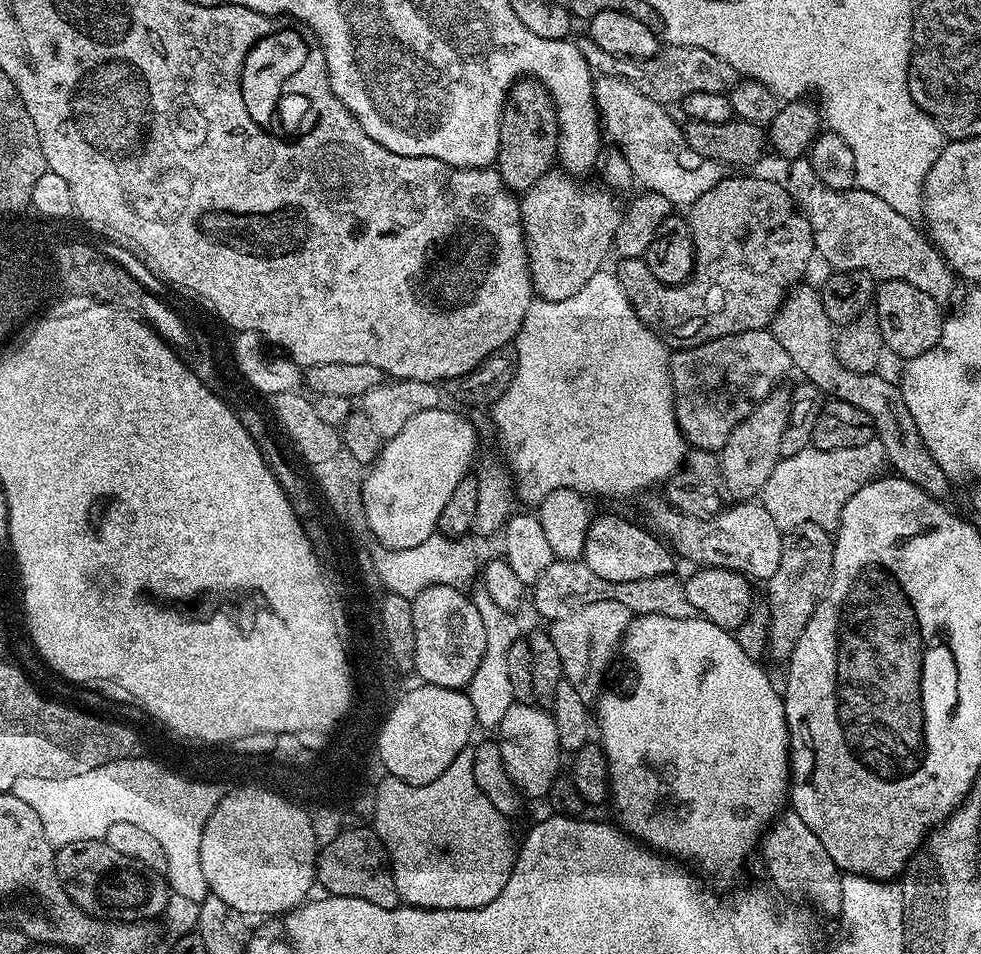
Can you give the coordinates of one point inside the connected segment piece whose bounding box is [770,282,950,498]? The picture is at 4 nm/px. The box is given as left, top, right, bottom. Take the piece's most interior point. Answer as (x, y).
(803, 329)

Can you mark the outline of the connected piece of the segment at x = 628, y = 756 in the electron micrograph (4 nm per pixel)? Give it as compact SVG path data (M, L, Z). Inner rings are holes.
M692 614L687 615L637 615L629 623L628 629L624 631L622 652L628 655L628 660L636 671L636 685L633 686L629 696L604 696L597 702L596 708L594 704L594 724L595 727L596 724L600 727L598 743L604 749L608 759L610 804L616 807L617 818L615 819L619 827L633 840L661 854L667 854L680 862L693 860L694 863L700 864L704 872L736 872L743 866L744 859L751 852L753 855L757 851L766 826L776 819L790 796L790 753L784 698L778 691L777 685L775 688L771 678L760 669L761 665L751 660L746 650L742 650L742 646L738 646L733 633L714 626L703 618L697 618Z

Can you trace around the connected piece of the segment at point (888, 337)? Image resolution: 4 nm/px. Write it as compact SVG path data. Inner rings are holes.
M885 280L875 289L874 311L878 326L882 326L884 347L889 353L901 356L901 361L913 360L918 354L926 354L938 342L946 319L942 306L930 294L922 294L907 282Z

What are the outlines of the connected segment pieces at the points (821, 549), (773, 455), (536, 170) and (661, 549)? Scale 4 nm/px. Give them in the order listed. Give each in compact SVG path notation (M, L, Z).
M806 524L793 536L796 536L793 540L785 539L782 562L778 562L778 570L766 582L768 656L780 662L787 661L791 656L798 638L802 638L802 630L806 630L806 622L810 622L814 610L823 602L828 583L832 580L834 562L834 540L829 529Z
M774 392L756 405L754 411L734 428L726 446L719 455L723 489L736 502L746 502L757 497L773 473L774 466L781 459L781 442L786 422L789 420L789 397Z
M535 78L517 80L508 91L500 119L500 141L494 165L502 182L517 194L529 192L557 163L556 147L560 141L560 127L556 117L556 103Z
M597 515L591 521L585 536L583 564L590 566L590 570L594 570L598 578L606 578L606 582L611 584L638 582L646 578L669 575L673 571L673 553L659 535L653 534L647 527L644 528L639 528L620 516Z

